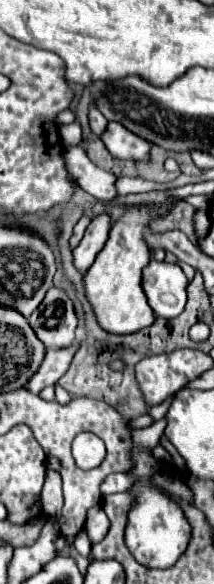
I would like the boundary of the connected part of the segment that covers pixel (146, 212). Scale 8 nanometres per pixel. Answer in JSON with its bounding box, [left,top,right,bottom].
[84,198,178,334]

